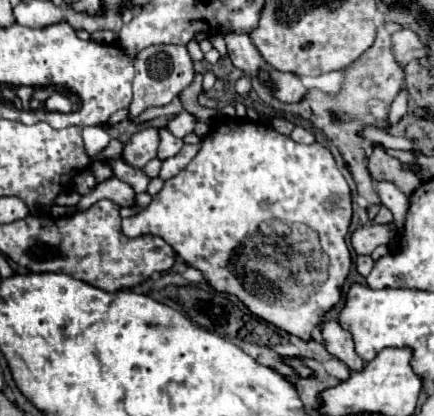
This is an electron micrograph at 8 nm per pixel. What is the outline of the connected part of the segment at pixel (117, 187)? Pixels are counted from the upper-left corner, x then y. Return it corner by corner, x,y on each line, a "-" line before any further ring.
112,176
104,182
96,184
96,188
76,204
76,212
82,212
84,206
92,206
94,202
104,200
104,198
108,198
120,206
132,206
134,204
134,190
126,182

